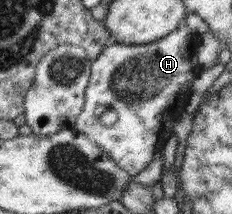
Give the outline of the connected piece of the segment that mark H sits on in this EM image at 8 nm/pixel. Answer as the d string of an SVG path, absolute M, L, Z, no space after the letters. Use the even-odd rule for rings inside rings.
M185 23L169 35L146 44L116 43L107 47L92 61L90 78L84 93L84 106L72 127L77 133L95 142L109 157L125 168L132 176L143 171L160 146L173 135L174 122L185 112L184 105L197 77L197 48L201 34L196 34ZM105 105L117 113L117 121L111 125L103 124L95 116L95 108Z

